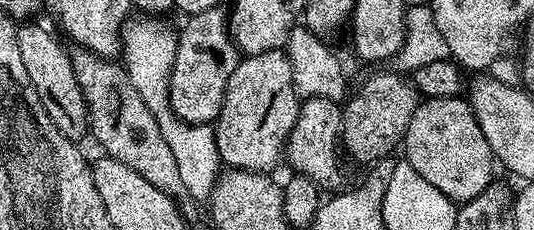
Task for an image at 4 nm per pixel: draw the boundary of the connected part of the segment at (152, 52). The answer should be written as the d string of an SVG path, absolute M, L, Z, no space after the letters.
M141 16L139 18L141 19L138 22L136 20L130 21L123 31L123 65L129 74L131 84L135 84L139 96L143 96L143 104L147 104L147 108L155 116L155 120L163 132L163 140L167 140L171 152L175 155L175 164L179 166L179 176L183 179L183 188L187 188L189 197L194 202L198 204L208 203L212 199L213 189L217 186L219 171L223 166L217 151L217 135L212 125L192 126L189 122L185 122L173 114L173 109L169 107L169 81L175 64L177 34L160 17Z

